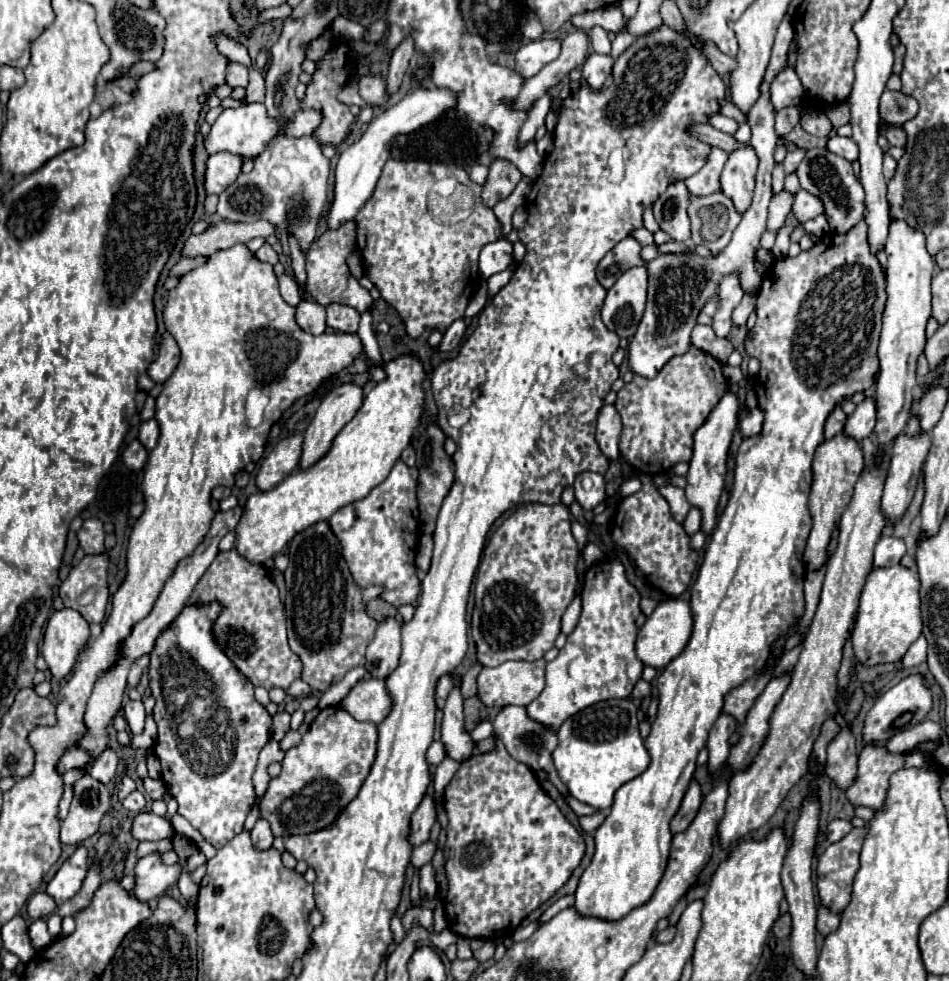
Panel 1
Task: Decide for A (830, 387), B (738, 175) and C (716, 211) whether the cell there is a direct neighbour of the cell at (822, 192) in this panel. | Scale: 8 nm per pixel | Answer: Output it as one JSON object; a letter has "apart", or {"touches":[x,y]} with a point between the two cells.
{"A":{"touches":[848,230]},"B":"apart","C":"apart"}

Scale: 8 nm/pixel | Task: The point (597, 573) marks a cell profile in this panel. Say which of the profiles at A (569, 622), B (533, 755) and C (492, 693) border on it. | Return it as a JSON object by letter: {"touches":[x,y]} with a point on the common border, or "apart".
{"A":{"touches":[579,617]},"B":{"touches":[539,721]},"C":{"touches":[542,688]}}

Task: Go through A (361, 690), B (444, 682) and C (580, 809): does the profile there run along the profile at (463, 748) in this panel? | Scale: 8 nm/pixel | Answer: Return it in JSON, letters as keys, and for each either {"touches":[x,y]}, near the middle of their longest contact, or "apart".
{"A":"apart","B":{"touches":[451,691]},"C":"apart"}

